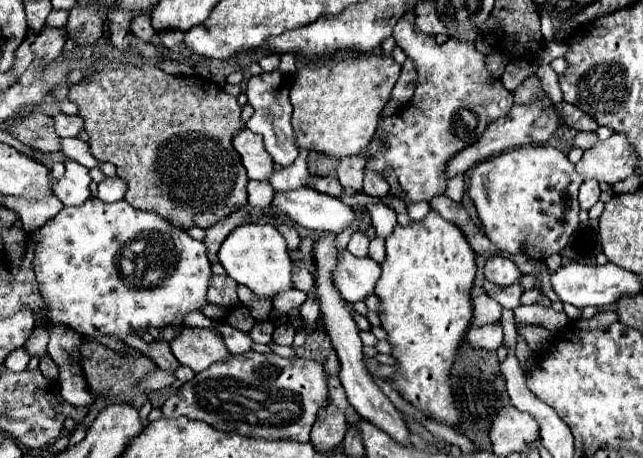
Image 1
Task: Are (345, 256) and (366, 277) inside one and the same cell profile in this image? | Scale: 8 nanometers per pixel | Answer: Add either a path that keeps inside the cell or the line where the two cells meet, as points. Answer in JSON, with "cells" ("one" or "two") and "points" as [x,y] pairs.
{"cells":"one","points":[[353,270]]}

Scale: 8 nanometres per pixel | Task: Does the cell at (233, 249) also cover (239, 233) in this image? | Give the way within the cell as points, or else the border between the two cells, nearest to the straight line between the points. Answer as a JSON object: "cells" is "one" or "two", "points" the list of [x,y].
{"cells":"one","points":[[236,241]]}

